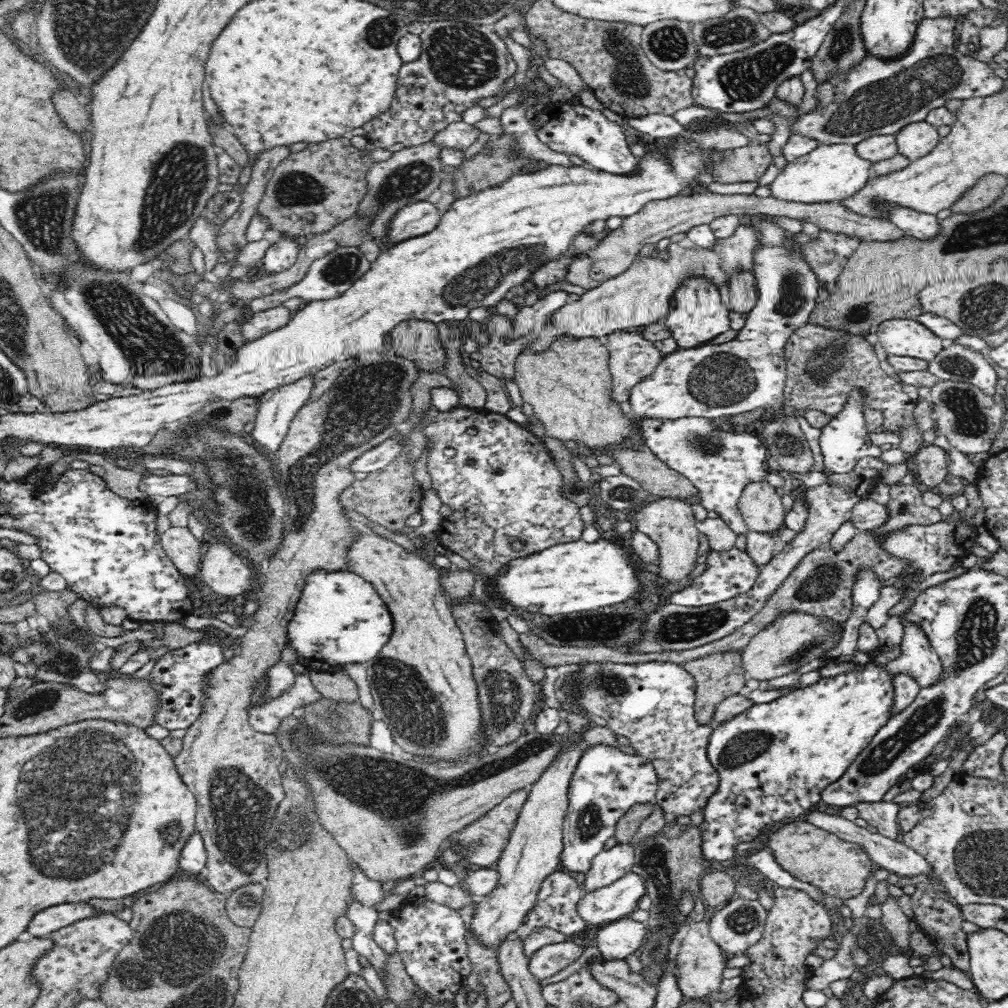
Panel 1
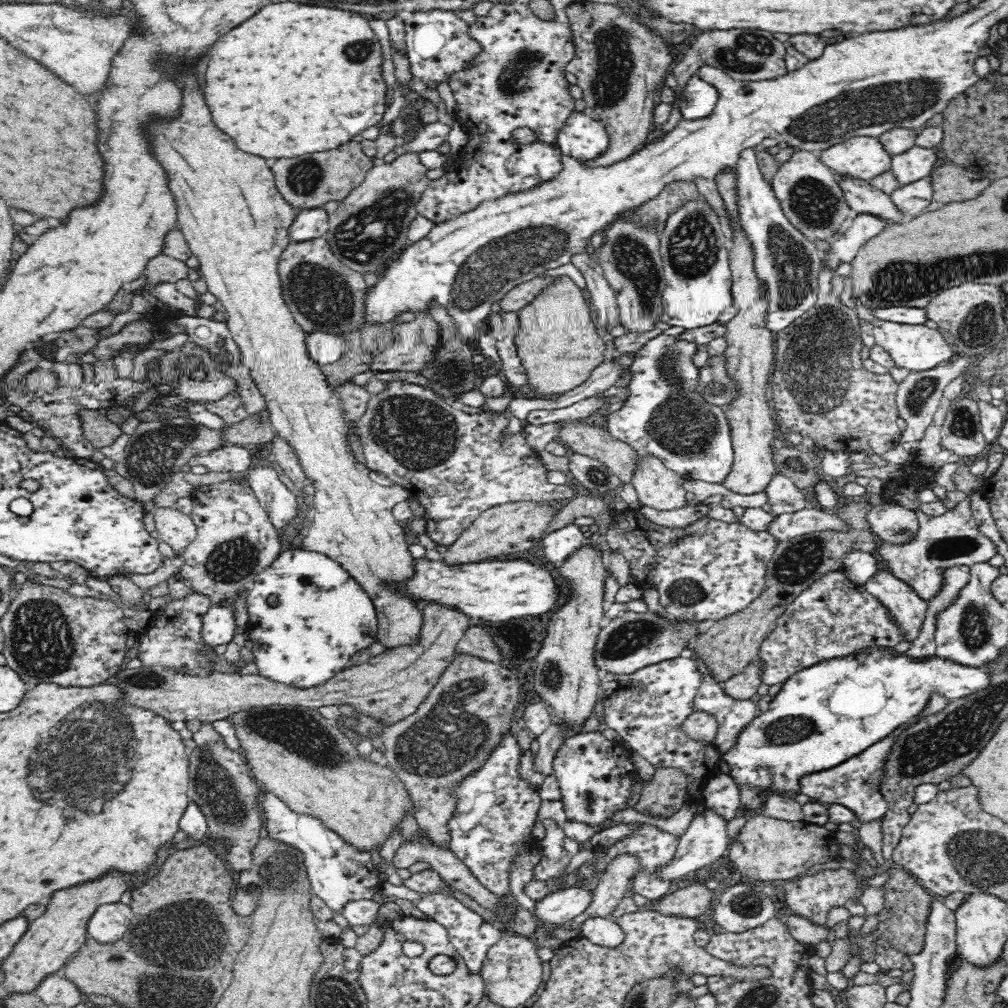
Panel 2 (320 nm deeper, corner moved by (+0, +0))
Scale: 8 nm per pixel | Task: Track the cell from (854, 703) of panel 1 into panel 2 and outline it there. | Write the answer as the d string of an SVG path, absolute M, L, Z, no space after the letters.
M871 647L847 658L828 660L804 668L788 677L780 692L772 699L769 710L764 714L759 713L744 730L740 730L733 745L721 753L727 773L740 791L740 811L750 814L766 812L766 796L772 793L793 796L800 792L800 780L804 776L842 764L889 736L898 726L916 718L932 692L941 692L953 701L982 693L990 686L991 676L986 669L950 664L936 659L936 656L928 660L910 660L893 647Z

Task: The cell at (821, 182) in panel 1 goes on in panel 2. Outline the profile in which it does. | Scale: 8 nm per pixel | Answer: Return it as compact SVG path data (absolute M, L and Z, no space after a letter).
M858 136L829 146L818 153L820 162L825 164L836 178L852 178L869 181L891 168L891 156L885 153L877 138Z

